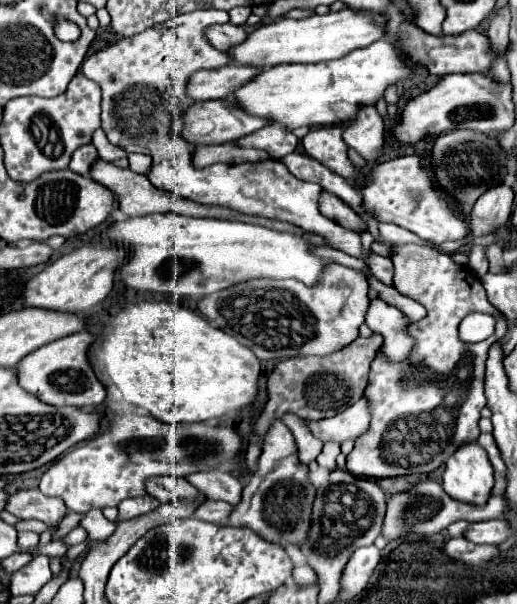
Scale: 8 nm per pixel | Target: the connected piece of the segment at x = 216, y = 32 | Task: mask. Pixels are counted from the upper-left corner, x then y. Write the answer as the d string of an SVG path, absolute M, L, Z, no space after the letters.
M223 23L223 25L207 27L205 29L205 37L215 49L227 51L235 43L243 41L247 37L247 31L243 27L237 27L237 25L231 25L231 23Z

